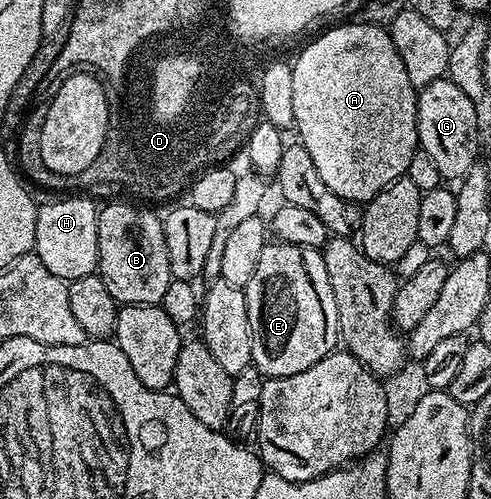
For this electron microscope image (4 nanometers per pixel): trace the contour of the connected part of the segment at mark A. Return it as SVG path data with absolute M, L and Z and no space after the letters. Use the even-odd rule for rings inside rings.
M344 21L341 27L332 27L324 31L313 43L308 43L300 51L300 56L292 63L294 73L294 131L297 131L299 142L303 143L306 153L314 160L314 169L318 169L318 177L330 185L330 189L339 199L350 203L367 205L382 189L386 189L398 178L407 176L410 157L418 150L416 138L416 97L417 88L412 86L406 73L406 65L402 65L402 57L394 49L394 41L384 27L375 27L373 23L363 21Z

